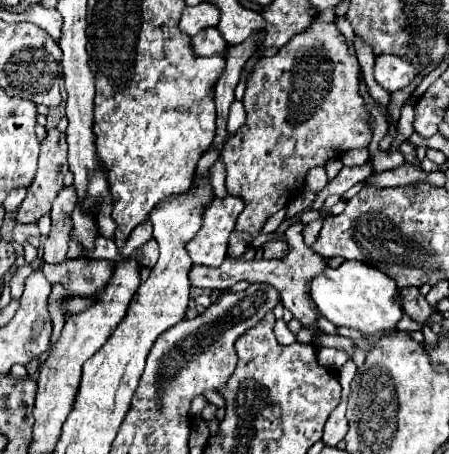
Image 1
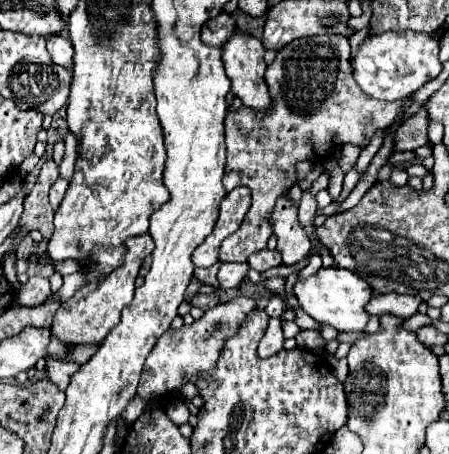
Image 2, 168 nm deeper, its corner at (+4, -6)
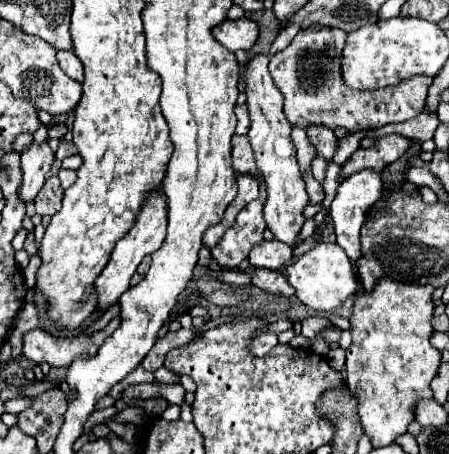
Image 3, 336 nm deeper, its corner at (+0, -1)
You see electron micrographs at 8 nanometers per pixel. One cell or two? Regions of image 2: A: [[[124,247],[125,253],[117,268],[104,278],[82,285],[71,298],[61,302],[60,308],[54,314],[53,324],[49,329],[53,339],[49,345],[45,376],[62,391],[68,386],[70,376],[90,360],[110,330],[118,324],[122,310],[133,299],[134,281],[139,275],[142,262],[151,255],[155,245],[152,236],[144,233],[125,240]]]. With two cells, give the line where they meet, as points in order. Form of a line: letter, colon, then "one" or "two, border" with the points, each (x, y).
A: two, border (98, 345), (78, 344), (70, 351), (69, 358), (80, 365)

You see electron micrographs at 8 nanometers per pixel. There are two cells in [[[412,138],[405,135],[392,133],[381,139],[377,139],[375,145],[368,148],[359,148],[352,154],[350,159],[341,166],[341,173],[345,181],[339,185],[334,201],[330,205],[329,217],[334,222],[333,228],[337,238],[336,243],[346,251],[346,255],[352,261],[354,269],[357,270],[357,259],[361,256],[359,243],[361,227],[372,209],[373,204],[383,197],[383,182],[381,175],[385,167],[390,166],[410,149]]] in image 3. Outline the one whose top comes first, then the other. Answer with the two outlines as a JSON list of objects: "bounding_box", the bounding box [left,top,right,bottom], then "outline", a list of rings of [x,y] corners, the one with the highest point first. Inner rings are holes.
[{"bounding_box":[341,133,412,178],"outline":[[[392,133],[381,139],[377,139],[375,145],[368,148],[359,148],[352,154],[350,159],[341,166],[344,178],[350,177],[352,173],[364,168],[375,169],[383,172],[385,167],[390,166],[410,149],[412,138],[405,135]]]},{"bounding_box":[329,168,384,270],"outline":[[[364,168],[360,171],[356,171],[356,173],[352,173],[350,177],[345,178],[345,181],[339,185],[336,196],[333,199],[334,201],[332,201],[329,207],[329,217],[331,217],[334,222],[333,228],[336,233],[336,243],[344,248],[355,270],[357,270],[357,259],[361,256],[359,238],[362,224],[367,218],[368,212],[372,209],[373,204],[384,195],[381,175],[381,171],[369,168]]]}]

